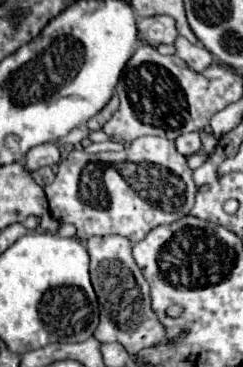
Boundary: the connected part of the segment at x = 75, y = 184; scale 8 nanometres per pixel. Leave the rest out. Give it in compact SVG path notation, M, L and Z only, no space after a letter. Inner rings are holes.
M141 136L121 152L69 152L69 156L59 162L55 180L45 186L45 194L49 200L51 216L59 222L73 224L77 228L77 238L87 240L91 236L121 234L131 242L141 242L155 226L171 224L191 212L197 192L191 174L193 172L187 164L187 158L175 148L175 140L161 136Z

